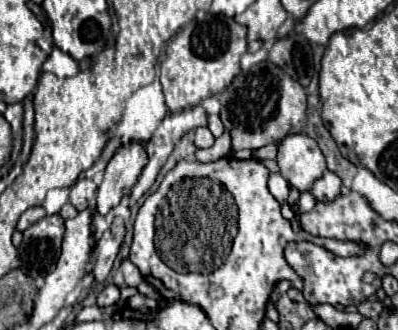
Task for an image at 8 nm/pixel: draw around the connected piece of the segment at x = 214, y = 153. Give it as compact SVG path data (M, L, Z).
M225 131L221 137L215 139L215 145L209 147L209 149L197 149L195 153L195 159L201 161L201 163L207 163L207 161L217 161L221 157L225 157L231 149L231 137L229 137L229 131Z

